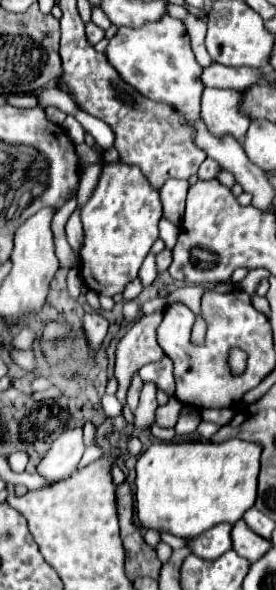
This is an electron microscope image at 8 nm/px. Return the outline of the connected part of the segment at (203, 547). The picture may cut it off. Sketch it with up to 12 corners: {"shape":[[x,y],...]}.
{"shape":[[215,525],[195,539],[161,533],[173,549],[217,559],[231,549],[231,525]]}

